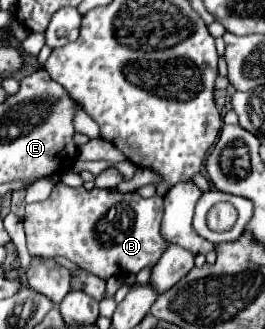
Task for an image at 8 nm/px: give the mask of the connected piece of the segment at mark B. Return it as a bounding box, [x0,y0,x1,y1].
[23,183,165,277]

